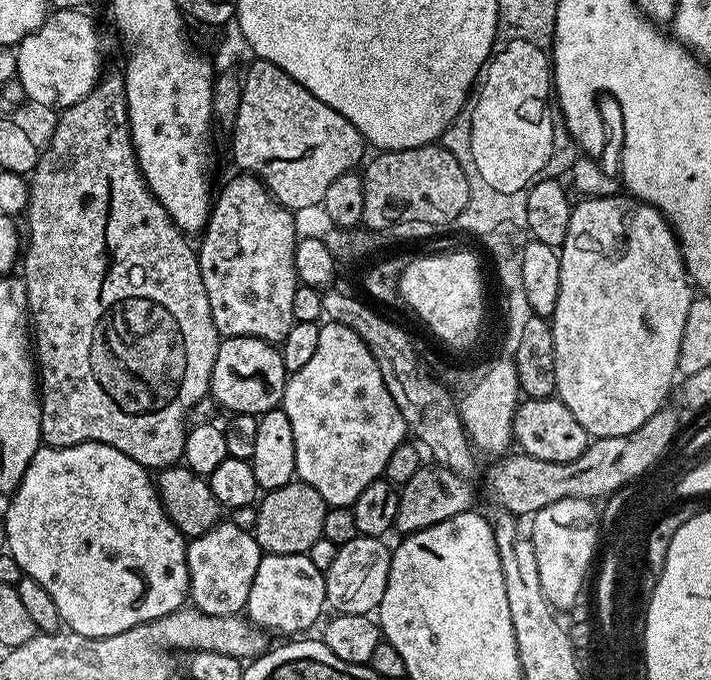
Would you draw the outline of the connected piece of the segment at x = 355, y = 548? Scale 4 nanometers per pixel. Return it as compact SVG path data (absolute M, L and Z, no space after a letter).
M358 535L352 541L337 547L334 562L330 570L324 573L326 604L333 613L367 616L379 609L382 594L386 594L392 561L392 552L384 542L379 536Z

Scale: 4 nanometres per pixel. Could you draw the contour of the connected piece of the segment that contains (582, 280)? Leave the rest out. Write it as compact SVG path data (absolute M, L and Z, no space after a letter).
M628 194L615 196L589 196L581 199L573 207L568 223L568 233L564 243L560 245L560 285L558 286L558 302L554 306L554 314L550 318L554 334L554 385L555 395L568 407L570 414L582 422L589 437L617 436L630 434L642 426L659 410L665 407L668 391L672 388L672 379L677 379L678 352L682 341L682 330L685 329L686 314L694 299L694 288L690 283L687 268L684 267L684 253L678 243L678 237L672 231L664 215L652 204L646 204L639 198Z

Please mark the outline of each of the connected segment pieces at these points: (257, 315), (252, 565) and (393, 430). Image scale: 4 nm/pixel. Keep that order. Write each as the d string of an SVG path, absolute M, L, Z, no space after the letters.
M236 174L240 176L232 176L224 184L224 189L217 191L214 196L215 208L214 215L209 219L206 225L206 235L201 244L198 244L198 255L200 257L200 269L202 270L202 282L206 286L206 298L210 298L210 314L214 318L214 326L219 330L221 337L230 336L257 336L263 340L271 340L280 342L287 337L288 331L294 326L292 315L296 312L296 283L298 277L296 275L296 241L298 233L296 233L296 220L291 211L283 208L280 203L268 193L268 187L261 182L259 178L251 174Z
M224 520L206 534L193 537L187 545L189 599L193 607L211 616L239 615L247 607L250 588L260 565L262 553L255 535L249 529L234 526L230 520Z
M331 322L325 325L316 332L316 349L310 362L289 375L282 407L286 418L290 418L290 430L294 430L296 476L314 486L331 507L349 507L366 486L383 477L386 461L399 444L405 443L409 430L398 406L394 406L394 398L390 398L390 390L386 390L386 382L382 382L382 370L378 370L366 342L346 326Z

